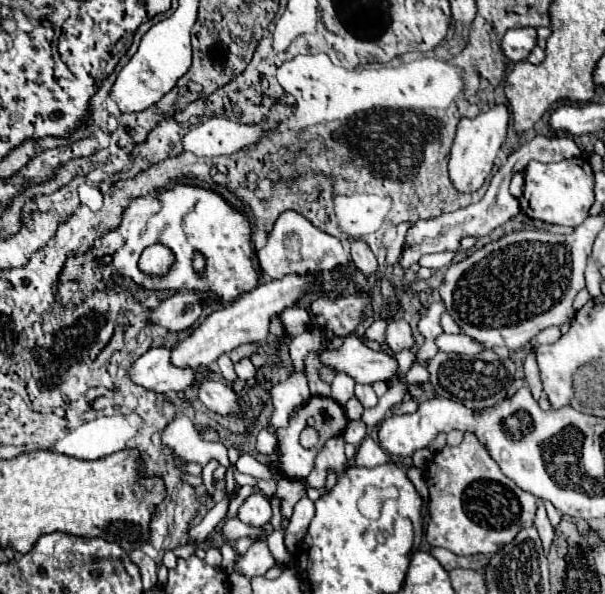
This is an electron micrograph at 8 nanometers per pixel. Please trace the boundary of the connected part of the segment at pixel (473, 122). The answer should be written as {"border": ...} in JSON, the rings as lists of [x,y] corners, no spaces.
{"border":[[[493,105],[487,111],[481,111],[475,117],[463,117],[457,125],[455,143],[451,147],[451,159],[449,159],[449,175],[453,179],[453,185],[457,191],[469,193],[483,185],[487,175],[491,173],[493,161],[505,143],[507,137],[507,125],[509,125],[509,109],[507,105]]]}

